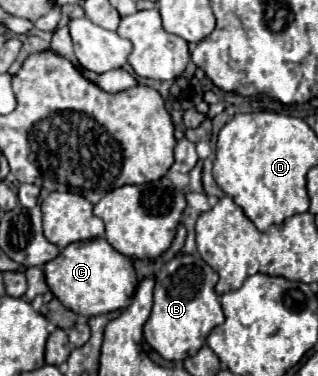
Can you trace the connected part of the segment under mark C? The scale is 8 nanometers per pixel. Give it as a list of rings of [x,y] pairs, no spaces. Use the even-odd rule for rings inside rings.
[[[104,238],[68,244],[54,260],[44,266],[44,274],[52,294],[68,310],[84,316],[100,316],[128,308],[138,286],[132,260],[116,252]]]

